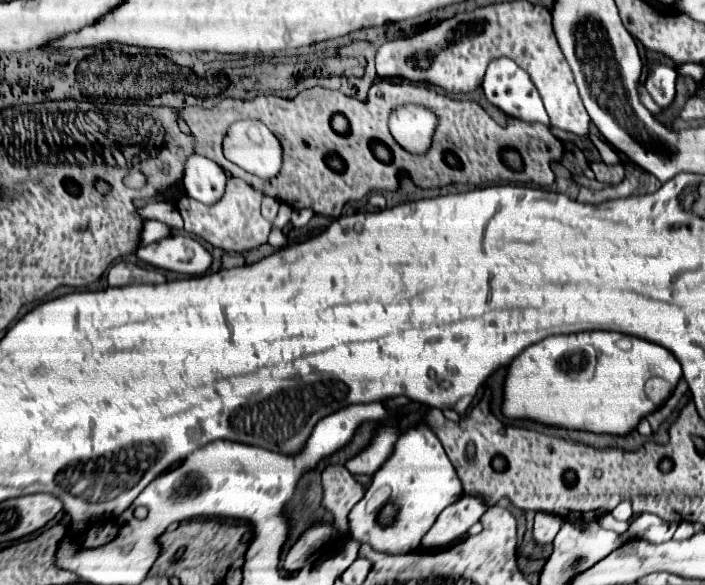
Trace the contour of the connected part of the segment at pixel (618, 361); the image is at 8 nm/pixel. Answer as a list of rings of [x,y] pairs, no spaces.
[[[604,330],[578,332],[568,336],[548,336],[518,354],[508,366],[502,412],[508,418],[530,418],[548,426],[624,436],[638,426],[638,420],[642,416],[648,416],[658,408],[652,400],[648,400],[644,392],[644,384],[652,376],[660,376],[672,386],[676,386],[682,376],[682,366],[672,356],[672,352],[648,340]]]

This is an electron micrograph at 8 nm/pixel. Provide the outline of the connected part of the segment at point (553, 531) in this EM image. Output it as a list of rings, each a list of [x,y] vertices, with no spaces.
[[[536,513],[533,527],[533,538],[535,542],[541,545],[551,543],[564,523],[563,520],[563,518],[555,514]]]

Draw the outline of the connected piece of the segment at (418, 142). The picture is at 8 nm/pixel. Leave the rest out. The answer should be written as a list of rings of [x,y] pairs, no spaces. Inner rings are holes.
[[[402,106],[390,116],[390,132],[400,146],[412,154],[424,154],[430,148],[436,130],[436,116],[422,106]]]

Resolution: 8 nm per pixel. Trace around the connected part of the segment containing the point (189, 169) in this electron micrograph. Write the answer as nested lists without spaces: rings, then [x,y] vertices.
[[[190,156],[186,160],[186,170],[182,180],[186,196],[202,204],[216,204],[224,194],[226,182],[226,174],[216,162],[204,156]]]

